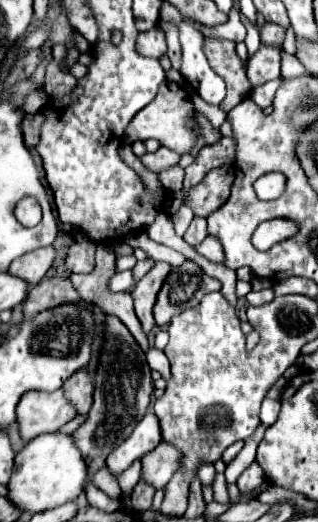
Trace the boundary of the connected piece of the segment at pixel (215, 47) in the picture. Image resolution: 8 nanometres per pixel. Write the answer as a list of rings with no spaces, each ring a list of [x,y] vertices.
[[[207,37],[205,45],[207,45],[207,59],[209,59],[211,69],[219,77],[223,77],[223,81],[227,85],[227,97],[225,97],[221,109],[231,111],[239,101],[243,101],[245,97],[251,95],[243,61],[237,57],[235,43],[231,43],[231,41]]]

